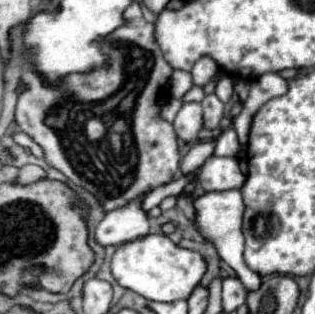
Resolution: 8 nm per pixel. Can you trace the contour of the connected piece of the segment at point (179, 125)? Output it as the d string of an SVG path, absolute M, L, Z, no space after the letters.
M188 102L180 108L174 120L176 136L184 142L194 142L198 132L202 130L202 106L196 102Z

